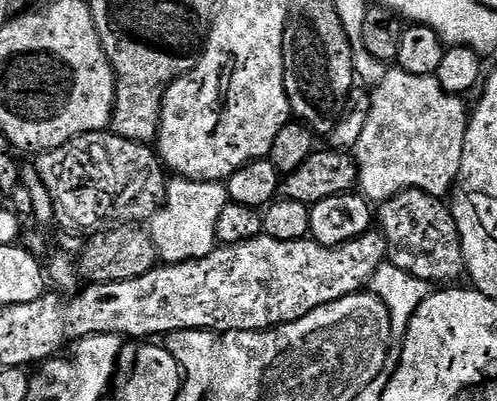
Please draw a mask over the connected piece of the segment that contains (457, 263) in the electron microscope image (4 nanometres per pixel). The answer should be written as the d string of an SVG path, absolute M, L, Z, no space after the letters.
M405 190L392 196L387 202L381 203L376 210L376 226L389 250L389 265L408 272L414 278L419 278L431 284L450 284L453 278L463 277L466 261L462 255L462 237L454 219L451 207L446 206L441 197L429 194L423 190Z

